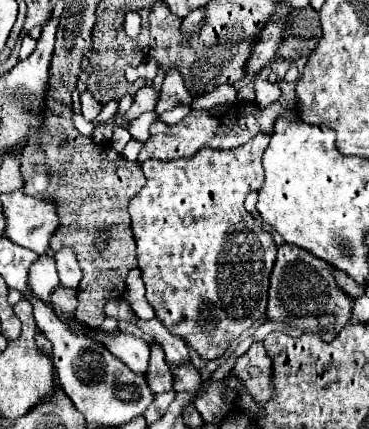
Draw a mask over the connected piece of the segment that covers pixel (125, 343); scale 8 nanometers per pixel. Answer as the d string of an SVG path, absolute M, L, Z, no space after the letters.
M89 329L89 337L95 337L99 341L103 341L107 345L107 349L121 359L127 367L131 367L131 371L135 373L145 373L149 367L149 345L133 335L121 333L117 337L105 337L101 331L93 331Z

